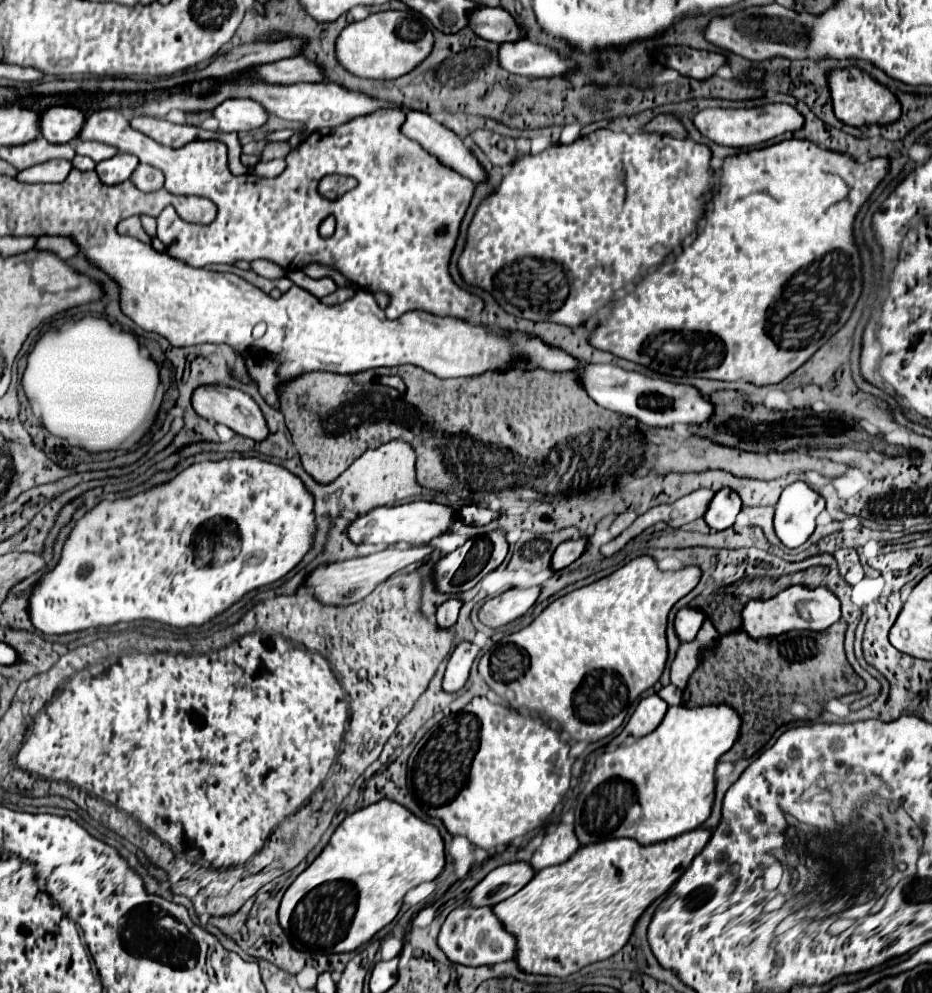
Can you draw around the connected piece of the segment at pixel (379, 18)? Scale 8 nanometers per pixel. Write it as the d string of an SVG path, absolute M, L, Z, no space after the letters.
M410 11L374 13L364 21L348 25L336 43L336 55L344 69L368 79L398 79L416 69L432 51L432 23Z

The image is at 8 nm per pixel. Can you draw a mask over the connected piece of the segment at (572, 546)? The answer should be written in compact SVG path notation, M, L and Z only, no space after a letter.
M588 537L570 539L570 541L560 543L552 555L552 569L558 571L558 569L564 569L570 563L574 563L586 551L586 545L588 545Z

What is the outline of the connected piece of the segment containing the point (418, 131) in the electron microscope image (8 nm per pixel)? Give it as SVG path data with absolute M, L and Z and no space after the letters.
M410 109L406 113L402 133L406 137L414 137L426 151L436 155L448 167L454 167L454 171L458 171L460 175L466 175L472 183L480 183L486 179L484 169L480 167L476 157L464 147L462 139L426 113Z

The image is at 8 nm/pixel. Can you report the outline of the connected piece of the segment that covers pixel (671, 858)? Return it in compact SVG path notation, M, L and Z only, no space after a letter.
M702 827L648 847L638 845L634 839L608 839L580 847L566 863L538 871L532 881L516 895L492 907L502 927L516 937L514 961L518 963L518 969L532 975L568 977L570 973L576 973L590 963L604 961L610 955L618 953L626 945L626 939L630 939L630 931L634 929L636 919L688 869L688 865L702 851L708 839L710 829Z

